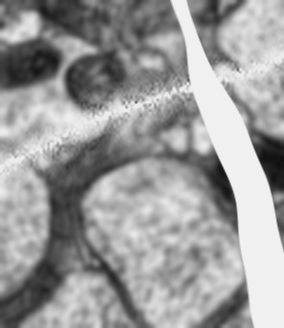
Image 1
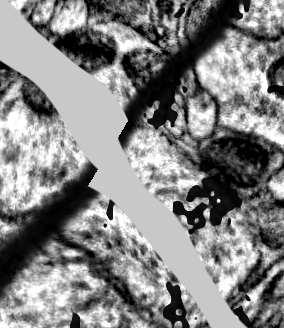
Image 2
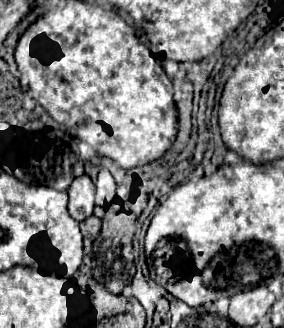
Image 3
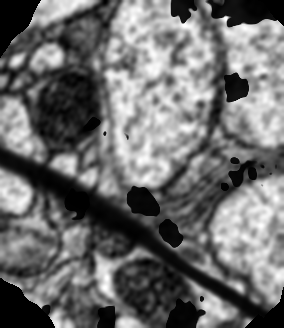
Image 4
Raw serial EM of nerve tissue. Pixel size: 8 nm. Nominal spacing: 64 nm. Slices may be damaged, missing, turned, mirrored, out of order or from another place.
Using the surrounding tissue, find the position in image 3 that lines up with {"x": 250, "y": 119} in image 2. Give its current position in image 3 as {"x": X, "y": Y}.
{"x": 37, "y": 198}

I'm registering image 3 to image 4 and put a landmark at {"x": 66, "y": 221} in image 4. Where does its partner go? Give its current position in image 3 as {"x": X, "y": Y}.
{"x": 131, "y": 290}

